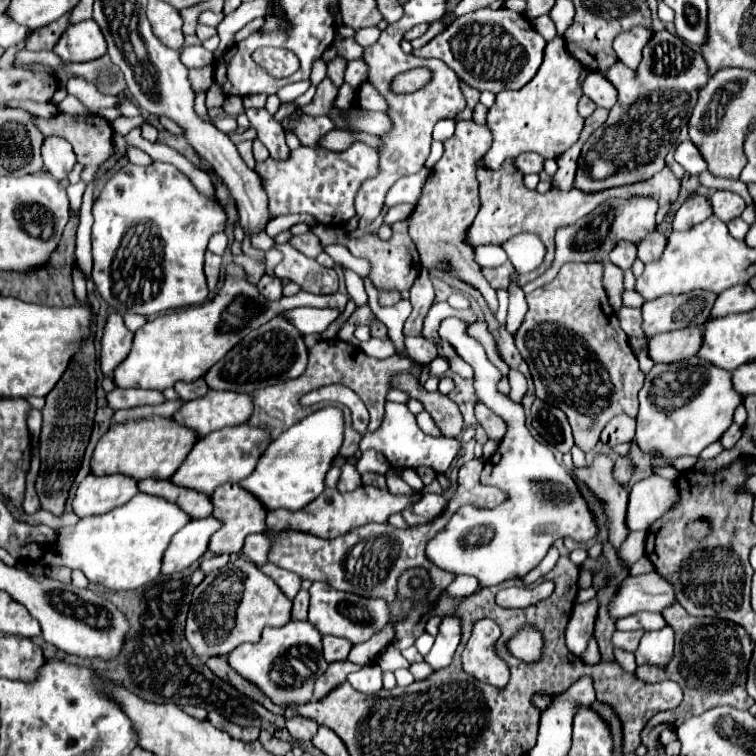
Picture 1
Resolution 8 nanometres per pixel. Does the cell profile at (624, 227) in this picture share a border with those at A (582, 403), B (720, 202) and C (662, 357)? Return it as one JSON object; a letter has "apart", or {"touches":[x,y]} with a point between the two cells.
{"A":{"touches":[558,271]},"B":"apart","C":"apart"}

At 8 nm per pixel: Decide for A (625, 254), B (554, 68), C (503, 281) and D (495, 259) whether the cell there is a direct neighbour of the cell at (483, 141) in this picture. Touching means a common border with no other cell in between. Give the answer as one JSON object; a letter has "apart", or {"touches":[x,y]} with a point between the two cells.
{"A":"apart","B":{"touches":[491,140]},"C":{"touches":[490,285]},"D":{"touches":[474,258]}}

